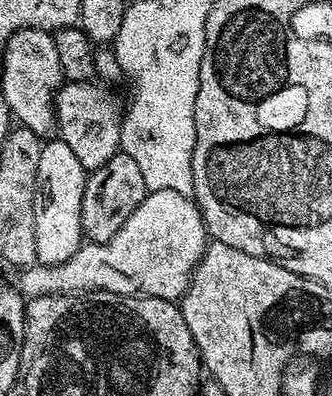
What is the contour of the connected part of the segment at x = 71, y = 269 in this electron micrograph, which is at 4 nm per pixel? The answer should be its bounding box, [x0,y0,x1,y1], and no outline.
[17,189,209,301]

